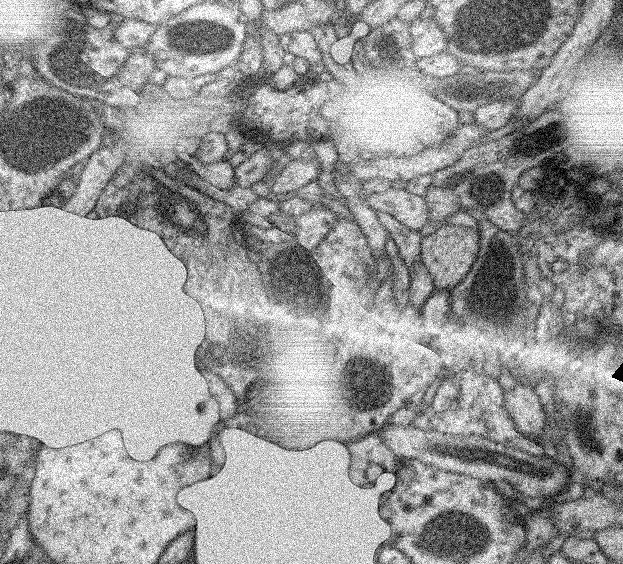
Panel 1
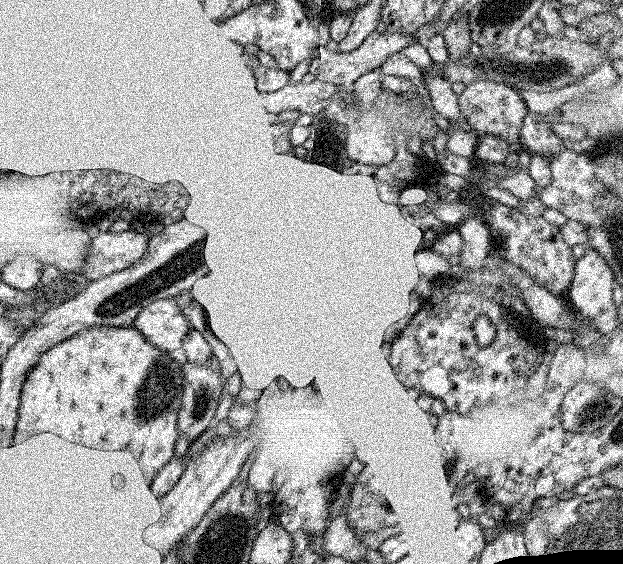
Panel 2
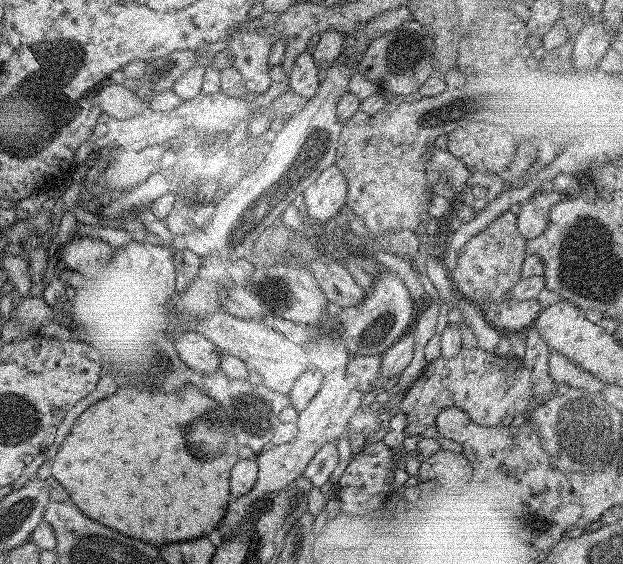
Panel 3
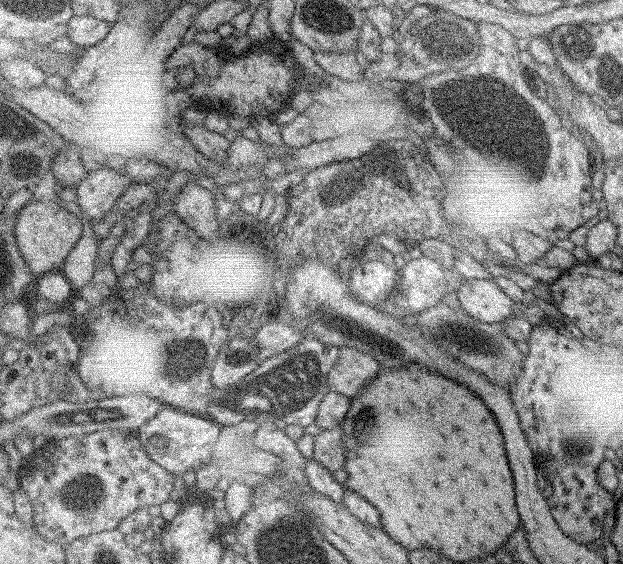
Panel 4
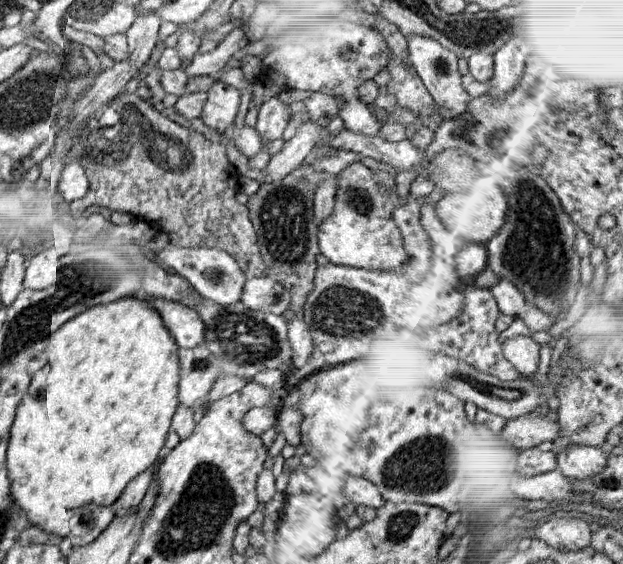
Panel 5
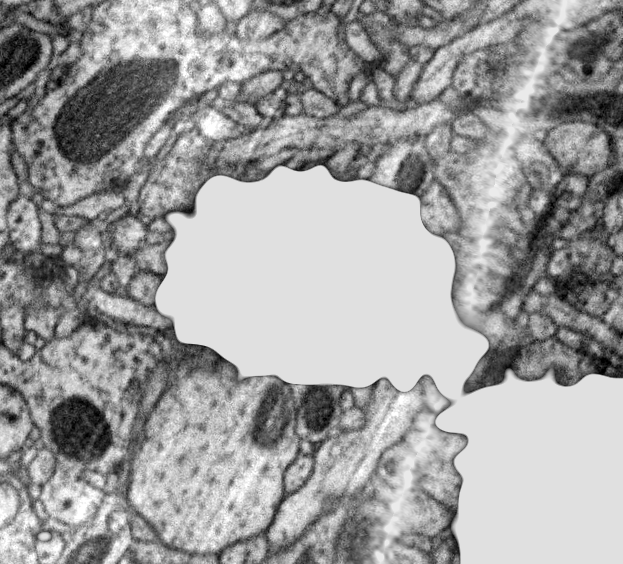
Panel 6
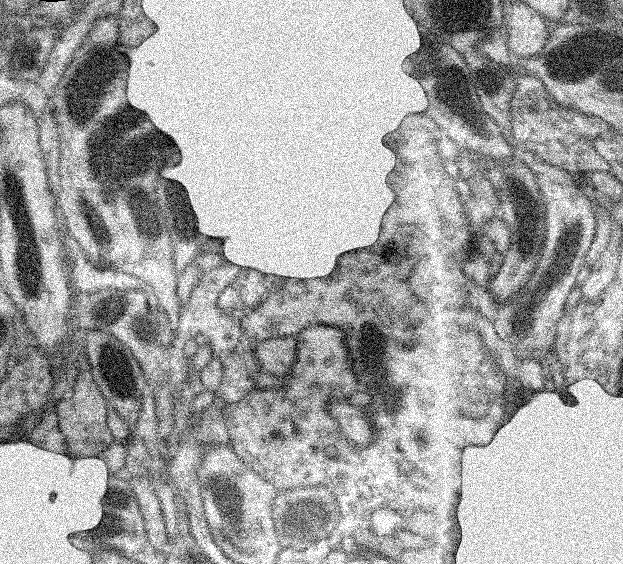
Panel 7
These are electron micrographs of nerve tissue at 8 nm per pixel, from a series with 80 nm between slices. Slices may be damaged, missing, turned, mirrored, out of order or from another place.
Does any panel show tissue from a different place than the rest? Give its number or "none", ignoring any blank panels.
7

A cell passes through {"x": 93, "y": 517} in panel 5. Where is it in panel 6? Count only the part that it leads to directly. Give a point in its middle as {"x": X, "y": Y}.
{"x": 244, "y": 559}

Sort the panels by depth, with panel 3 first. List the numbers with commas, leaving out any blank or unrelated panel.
3, 6, 2, 4, 1, 5

